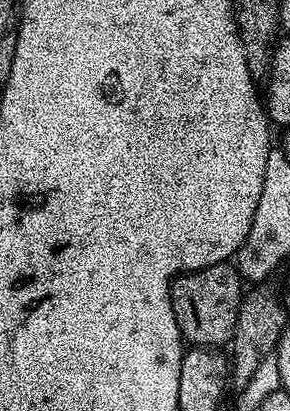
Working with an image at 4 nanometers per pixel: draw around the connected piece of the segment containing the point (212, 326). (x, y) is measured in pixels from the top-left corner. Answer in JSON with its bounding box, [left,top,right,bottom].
[169,262,243,350]

